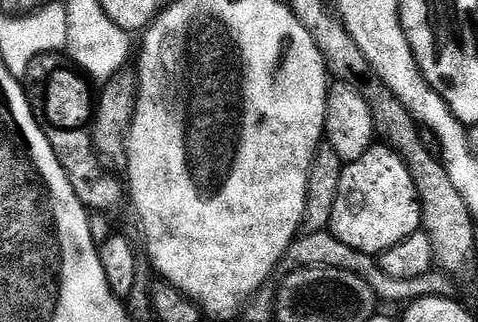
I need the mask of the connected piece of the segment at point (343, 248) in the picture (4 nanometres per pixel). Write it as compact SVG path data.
M327 230L311 234L304 233L295 238L287 253L281 258L278 271L288 275L292 274L297 267L304 268L306 266L333 267L343 271L351 271L372 288L373 294L382 303L401 302L400 304L408 304L427 297L454 299L459 296L457 294L461 290L461 284L456 276L439 270L439 268L432 268L427 273L417 276L417 278L401 279L390 276L380 267L379 261L374 255L348 247L347 244L343 244L341 240Z

